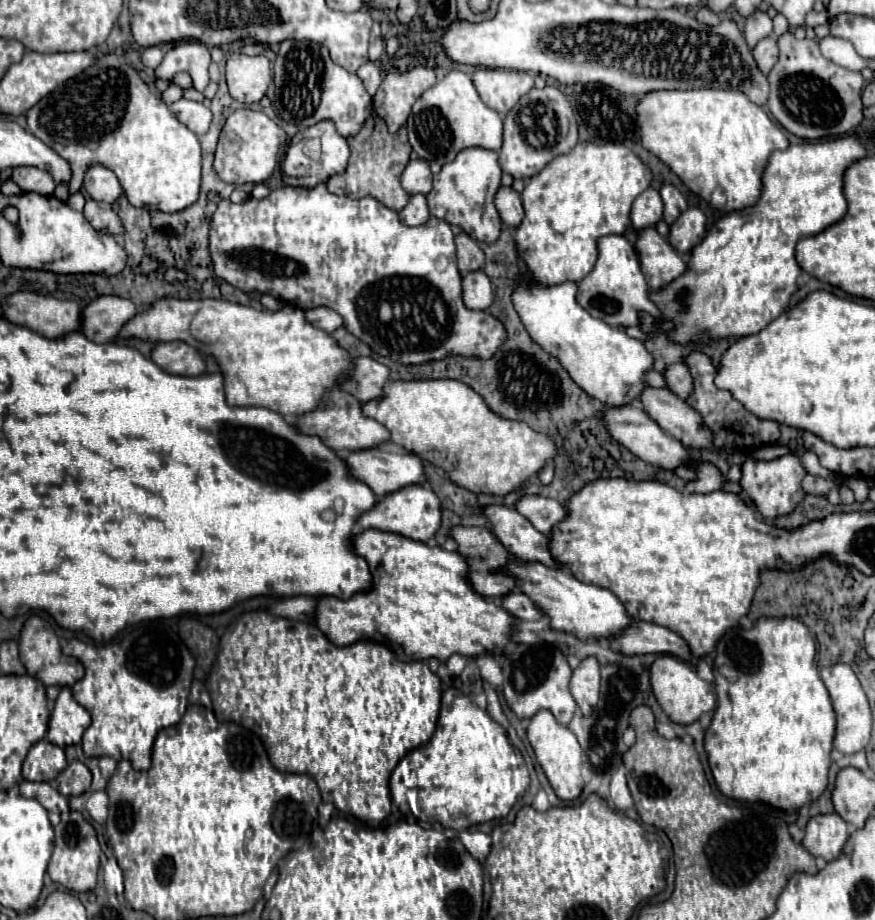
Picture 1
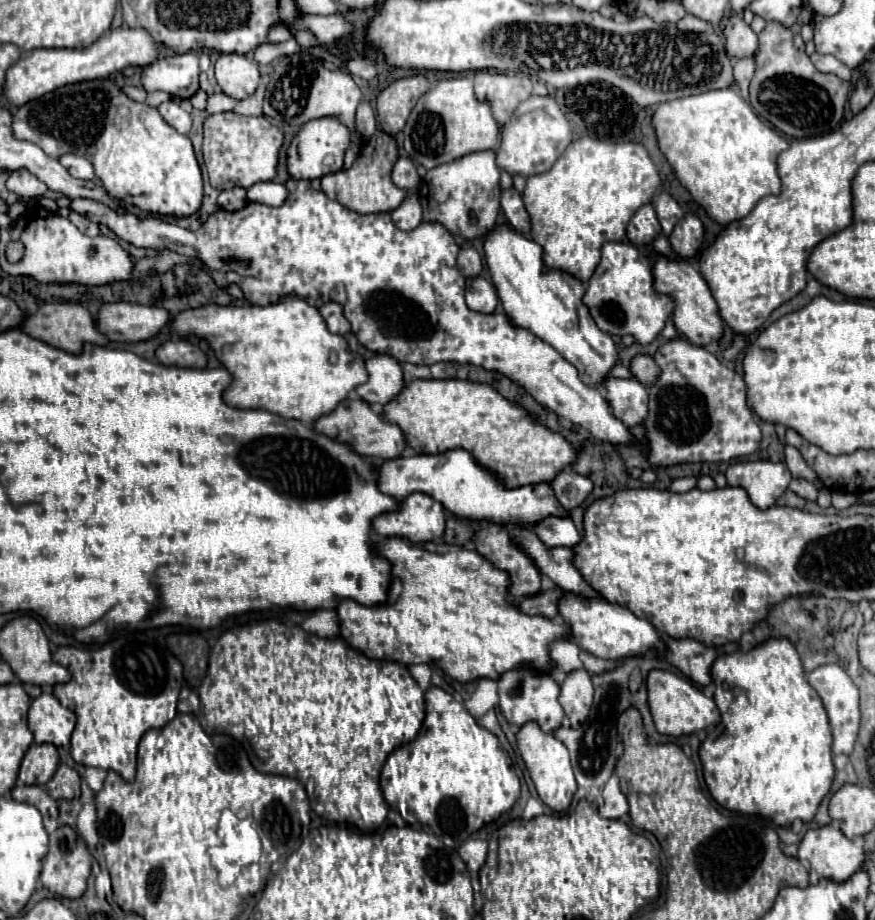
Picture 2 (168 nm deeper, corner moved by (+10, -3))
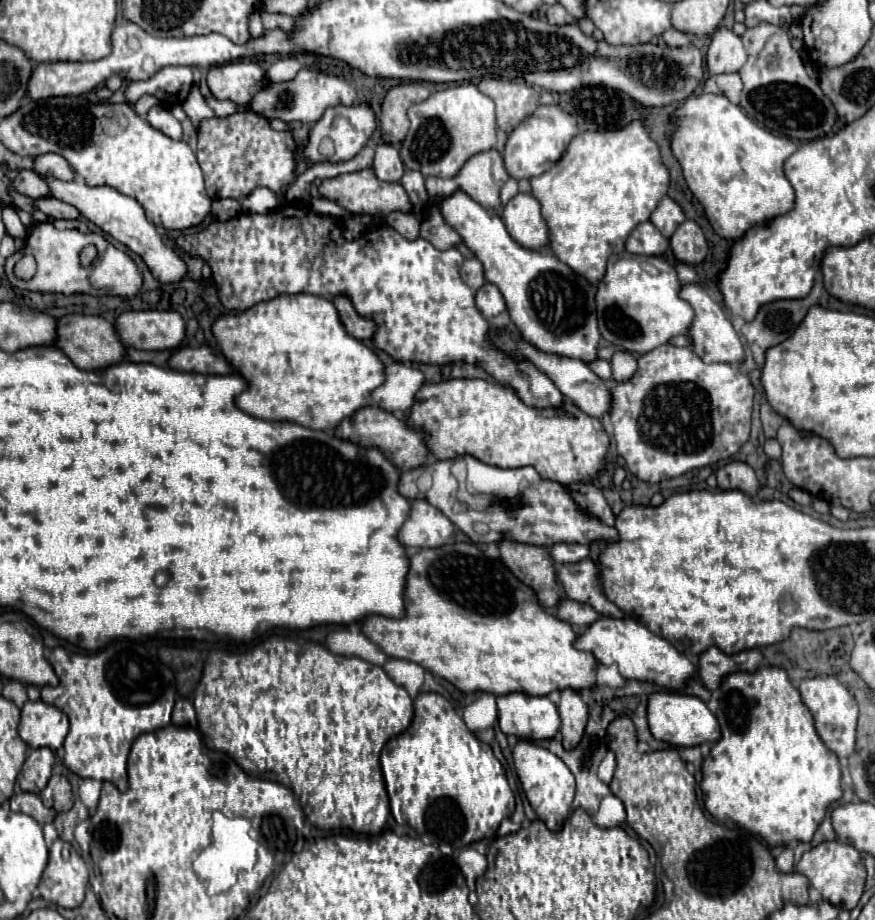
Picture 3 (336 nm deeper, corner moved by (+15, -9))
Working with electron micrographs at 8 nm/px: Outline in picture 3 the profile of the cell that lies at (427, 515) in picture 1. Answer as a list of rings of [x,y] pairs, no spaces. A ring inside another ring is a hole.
[[[426,499],[412,503],[412,515],[400,529],[398,539],[406,547],[442,547],[454,537],[454,523]]]

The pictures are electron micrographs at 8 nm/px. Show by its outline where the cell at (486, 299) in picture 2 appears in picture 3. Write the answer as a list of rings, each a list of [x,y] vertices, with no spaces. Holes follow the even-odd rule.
[[[486,283],[484,287],[478,289],[478,293],[476,293],[476,307],[478,307],[478,311],[480,311],[486,319],[492,319],[492,317],[500,315],[502,311],[506,311],[504,297],[502,297],[502,293],[498,291],[498,287],[492,285],[492,283]]]

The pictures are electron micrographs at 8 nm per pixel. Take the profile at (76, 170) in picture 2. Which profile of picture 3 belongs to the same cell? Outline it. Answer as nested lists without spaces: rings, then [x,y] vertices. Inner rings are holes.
[[[44,153],[44,155],[34,157],[34,171],[42,177],[54,177],[54,179],[62,179],[62,181],[74,179],[72,167],[58,153]]]

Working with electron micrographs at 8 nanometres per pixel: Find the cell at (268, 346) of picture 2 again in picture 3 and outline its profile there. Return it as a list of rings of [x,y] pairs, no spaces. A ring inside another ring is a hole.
[[[280,295],[268,303],[258,303],[244,313],[220,317],[212,331],[226,359],[248,381],[248,389],[236,397],[236,405],[258,419],[292,421],[302,427],[322,431],[336,429],[342,419],[366,407],[370,393],[386,379],[380,357],[362,341],[348,335],[334,303],[318,295]]]

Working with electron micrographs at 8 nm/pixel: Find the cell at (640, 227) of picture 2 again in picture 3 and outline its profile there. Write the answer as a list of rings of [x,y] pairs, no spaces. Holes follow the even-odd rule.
[[[640,223],[640,227],[636,227],[636,231],[632,231],[632,235],[628,237],[626,243],[626,251],[634,253],[634,255],[662,255],[664,251],[668,251],[670,241],[650,223]]]

